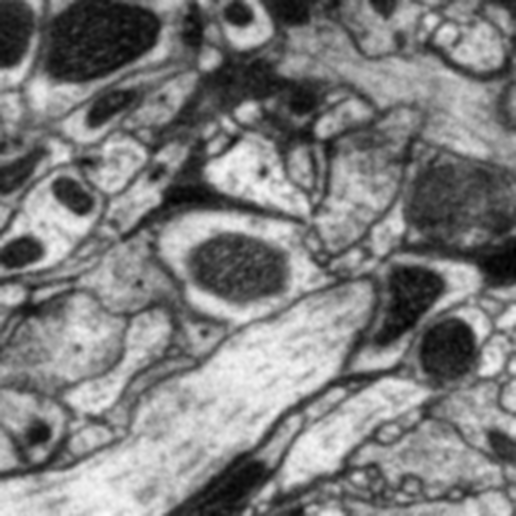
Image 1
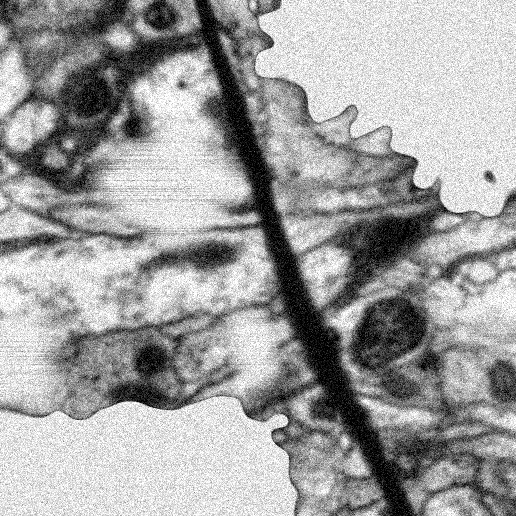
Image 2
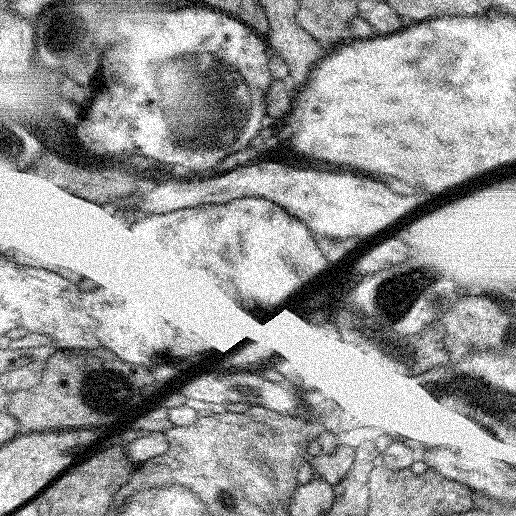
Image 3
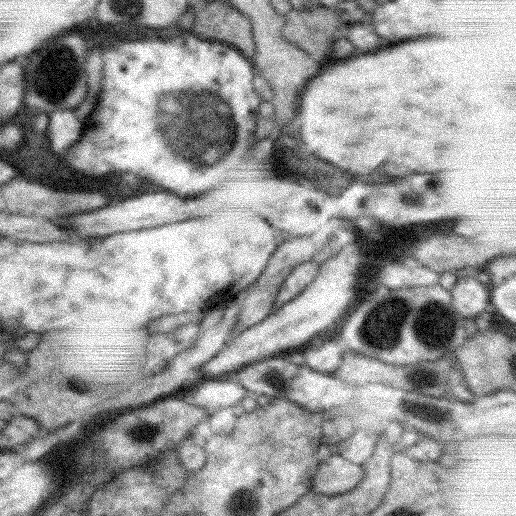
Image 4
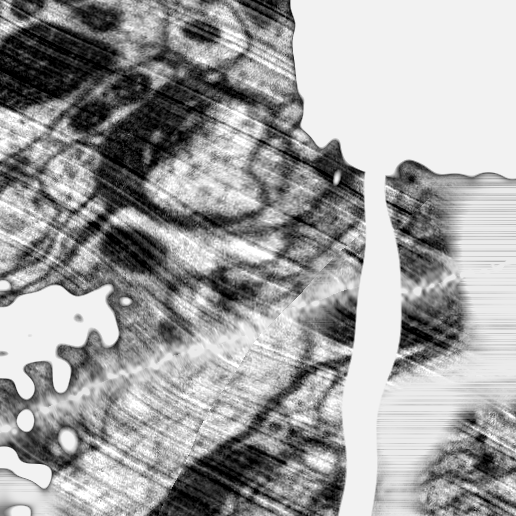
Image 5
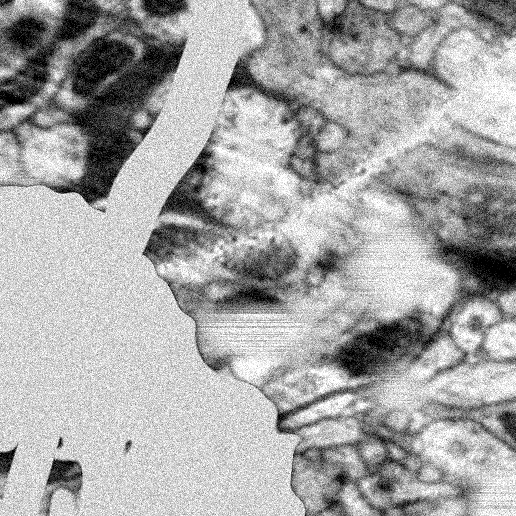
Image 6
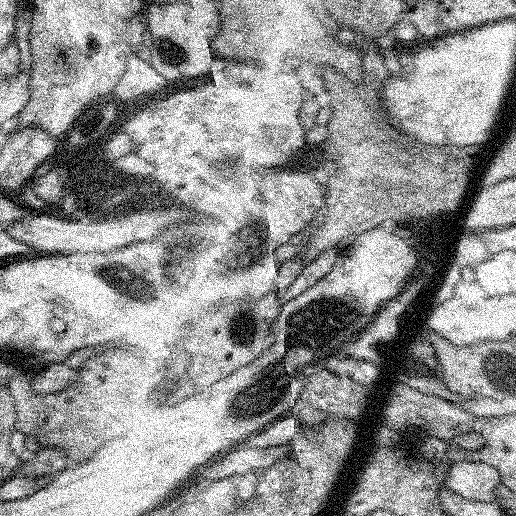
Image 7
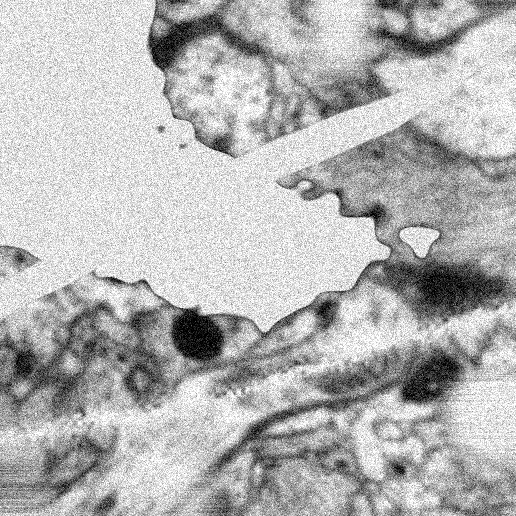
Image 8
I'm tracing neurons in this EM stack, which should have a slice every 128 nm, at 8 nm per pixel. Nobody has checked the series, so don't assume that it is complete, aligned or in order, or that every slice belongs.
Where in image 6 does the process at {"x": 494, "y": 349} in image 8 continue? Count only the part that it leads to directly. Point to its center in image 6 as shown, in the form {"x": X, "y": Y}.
{"x": 507, "y": 341}

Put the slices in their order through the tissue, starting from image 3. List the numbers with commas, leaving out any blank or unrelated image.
3, 4, 2, 7, 8, 6, 5, 1

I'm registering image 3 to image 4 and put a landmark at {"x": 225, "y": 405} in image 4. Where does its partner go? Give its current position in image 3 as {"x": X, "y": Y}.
{"x": 192, "y": 409}

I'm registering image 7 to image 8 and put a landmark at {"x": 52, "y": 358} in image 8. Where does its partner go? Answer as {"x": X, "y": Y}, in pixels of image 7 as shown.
{"x": 49, "y": 371}

